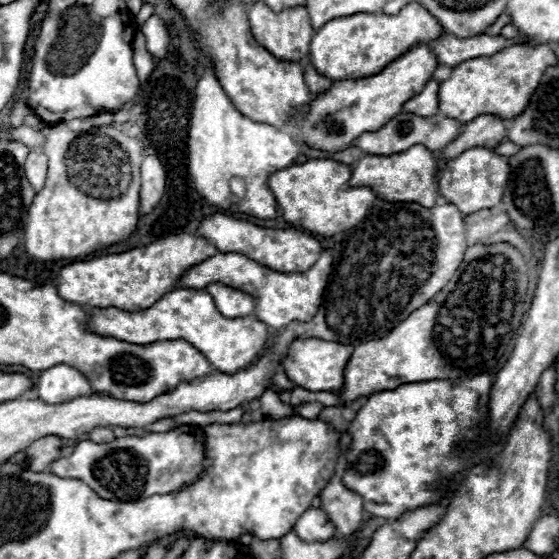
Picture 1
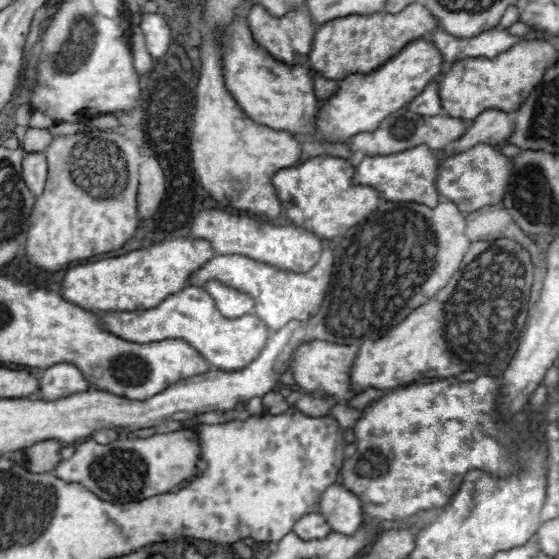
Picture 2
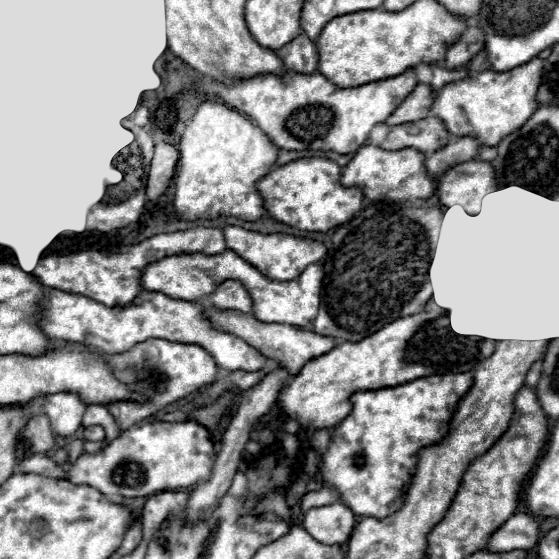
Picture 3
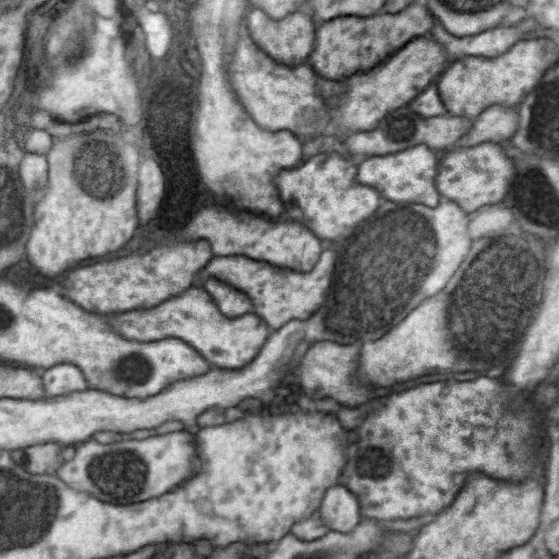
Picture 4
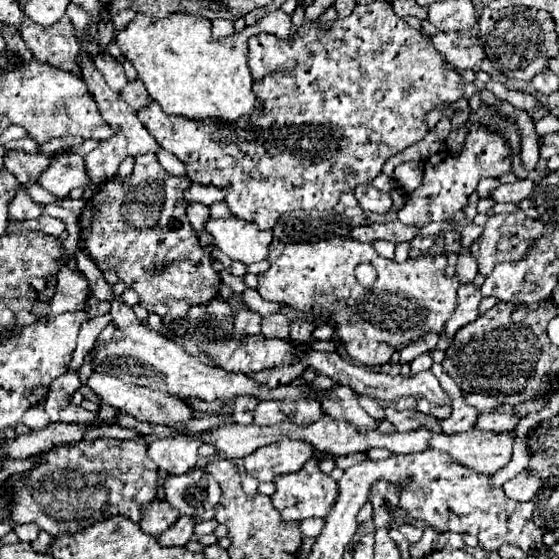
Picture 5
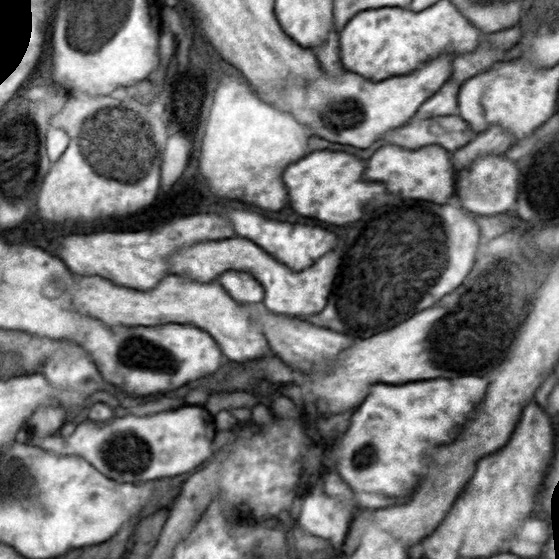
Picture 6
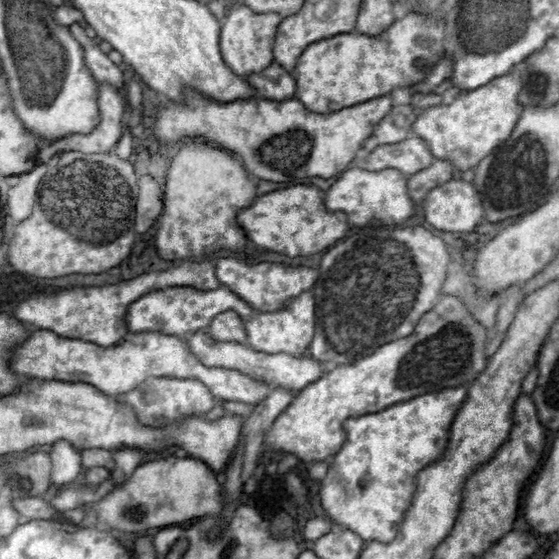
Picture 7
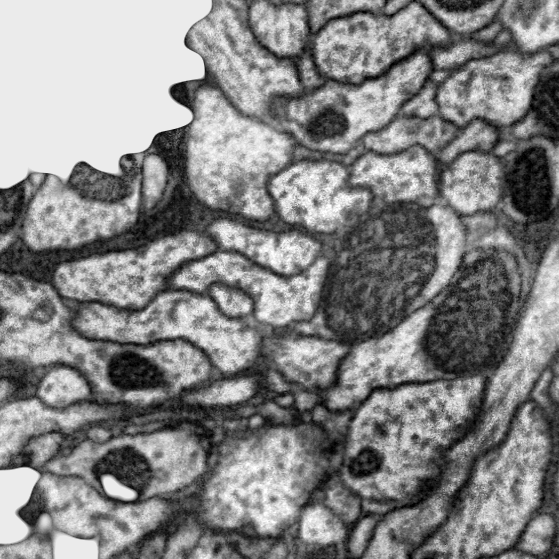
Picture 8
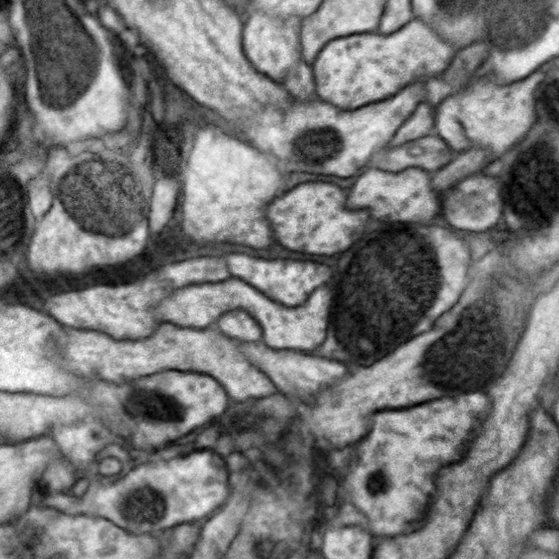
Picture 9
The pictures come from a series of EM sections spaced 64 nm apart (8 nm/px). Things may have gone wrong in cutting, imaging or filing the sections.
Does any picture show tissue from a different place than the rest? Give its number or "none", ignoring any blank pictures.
5

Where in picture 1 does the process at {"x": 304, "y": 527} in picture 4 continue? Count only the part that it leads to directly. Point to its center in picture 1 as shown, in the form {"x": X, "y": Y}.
{"x": 313, "y": 526}

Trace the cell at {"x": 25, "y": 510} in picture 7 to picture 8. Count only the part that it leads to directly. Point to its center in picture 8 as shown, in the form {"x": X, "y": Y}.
{"x": 129, "y": 468}

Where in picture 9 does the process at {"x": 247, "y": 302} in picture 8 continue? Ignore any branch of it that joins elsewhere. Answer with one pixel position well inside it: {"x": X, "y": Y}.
{"x": 237, "y": 326}

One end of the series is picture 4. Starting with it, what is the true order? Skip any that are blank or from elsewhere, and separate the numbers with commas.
4, 2, 1, 8, 6, 9, 3, 7

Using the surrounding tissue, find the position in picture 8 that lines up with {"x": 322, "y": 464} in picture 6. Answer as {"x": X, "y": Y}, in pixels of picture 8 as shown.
{"x": 321, "y": 472}

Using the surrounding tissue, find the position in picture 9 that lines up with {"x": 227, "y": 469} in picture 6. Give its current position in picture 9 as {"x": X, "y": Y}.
{"x": 243, "y": 510}

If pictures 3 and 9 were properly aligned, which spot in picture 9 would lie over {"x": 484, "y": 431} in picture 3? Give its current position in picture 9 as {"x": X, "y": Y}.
{"x": 498, "y": 447}

